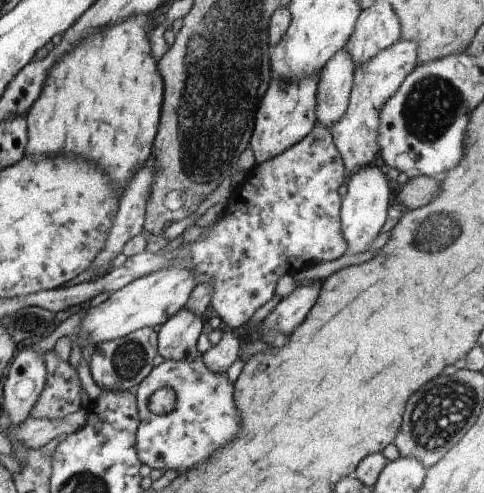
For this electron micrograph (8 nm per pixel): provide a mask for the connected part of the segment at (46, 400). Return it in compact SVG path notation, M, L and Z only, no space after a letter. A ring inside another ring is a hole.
M54 351L44 354L48 375L47 382L31 417L61 420L76 413L83 404L83 388L77 369L68 361L62 360Z

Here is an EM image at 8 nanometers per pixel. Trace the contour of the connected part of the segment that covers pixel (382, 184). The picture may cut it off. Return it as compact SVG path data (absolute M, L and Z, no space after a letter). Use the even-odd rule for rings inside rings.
M369 166L365 170L359 170L348 182L348 193L343 199L341 208L341 230L347 240L348 252L361 254L367 250L367 246L375 239L373 236L381 230L385 222L385 212L389 204L389 184L383 172L375 166Z

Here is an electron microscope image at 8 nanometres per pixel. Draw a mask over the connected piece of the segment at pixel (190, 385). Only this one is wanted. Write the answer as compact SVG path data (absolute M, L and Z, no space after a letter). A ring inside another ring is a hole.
M201 354L200 357L191 362L167 359L157 365L152 370L152 373L140 384L137 393L141 415L137 446L139 447L138 454L141 462L152 469L175 470L179 474L185 474L187 470L191 470L199 462L205 462L207 458L211 458L211 454L217 448L229 444L241 430L242 416L236 405L235 392L235 382L231 382L226 373L210 369L210 366L205 362L204 354ZM165 387L175 390L177 397L176 407L169 414L158 415L149 408L150 398L160 388Z

